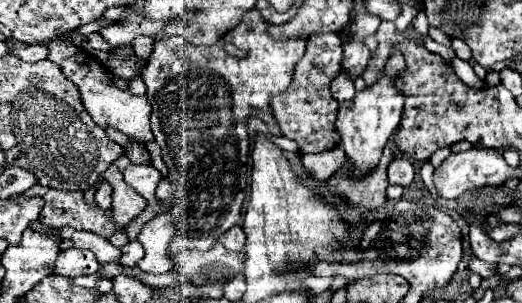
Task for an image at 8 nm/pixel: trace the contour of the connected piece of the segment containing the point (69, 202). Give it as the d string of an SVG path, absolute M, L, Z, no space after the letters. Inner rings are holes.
M49 190L45 196L45 206L41 210L39 220L47 226L71 226L77 230L89 230L111 238L117 230L127 232L129 228L121 228L115 222L113 208L103 210L97 204L87 204L81 190L65 192L65 190Z

